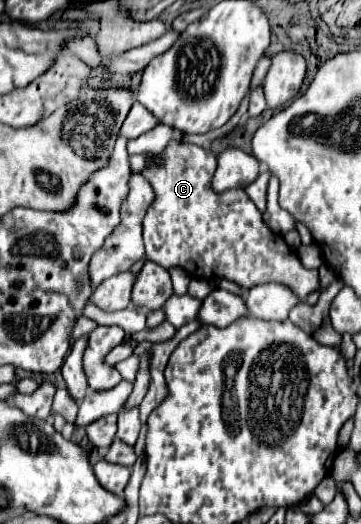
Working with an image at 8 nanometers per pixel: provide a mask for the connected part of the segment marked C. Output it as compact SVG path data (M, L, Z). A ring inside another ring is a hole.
M171 141L161 155L163 163L159 167L149 167L141 175L151 183L155 189L155 201L147 209L145 221L143 221L143 241L147 249L147 259L161 265L163 269L171 267L183 267L191 277L199 277L199 269L205 279L229 279L239 283L245 289L251 289L261 283L277 281L287 287L291 287L301 301L313 291L319 291L319 273L315 269L305 269L295 255L295 251L283 241L281 235L273 233L261 219L261 213L253 205L253 201L247 197L243 189L227 189L223 193L213 191L211 179L215 173L215 155L201 149L199 145L191 145L185 141ZM221 205L229 205L231 211L225 215L221 211Z

